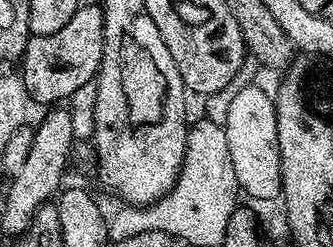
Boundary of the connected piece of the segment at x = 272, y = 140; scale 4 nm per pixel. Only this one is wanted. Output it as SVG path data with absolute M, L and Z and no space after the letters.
M245 84L234 93L231 108L227 108L224 129L227 147L230 149L232 167L235 170L240 193L249 198L269 202L282 197L281 161L279 160L279 132L277 131L277 103L274 95L261 86Z

